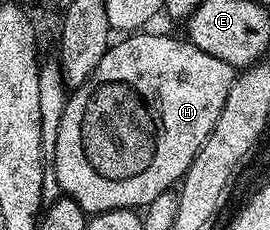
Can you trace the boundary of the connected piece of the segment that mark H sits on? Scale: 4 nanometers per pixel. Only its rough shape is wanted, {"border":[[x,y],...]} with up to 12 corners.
{"border":[[139,30],[69,93],[52,157],[87,214],[185,176],[236,70]]}

